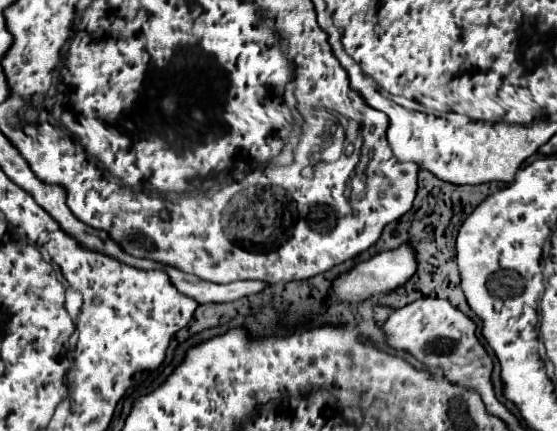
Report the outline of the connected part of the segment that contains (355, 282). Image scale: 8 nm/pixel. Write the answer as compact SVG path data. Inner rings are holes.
M403 244L395 250L387 250L387 252L381 252L377 256L373 256L371 260L355 266L351 272L347 274L341 274L335 282L333 282L333 288L331 288L331 294L337 296L341 302L361 302L365 298L371 298L375 294L385 294L385 292L391 292L395 290L397 286L405 284L413 272L417 268L417 262L415 262L415 252L409 244Z

